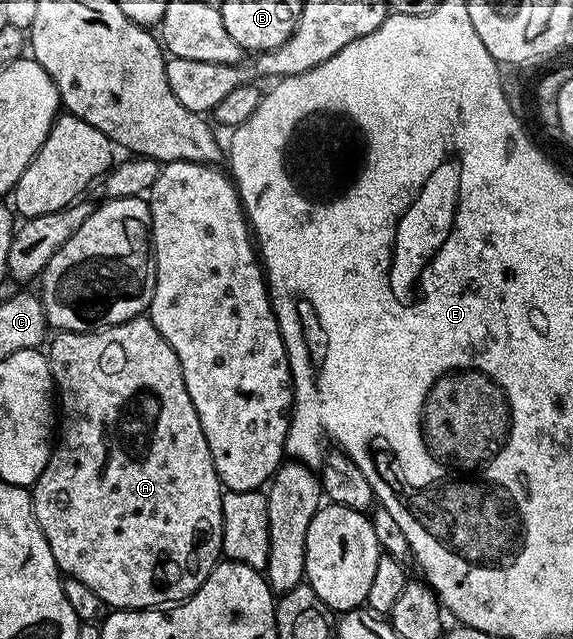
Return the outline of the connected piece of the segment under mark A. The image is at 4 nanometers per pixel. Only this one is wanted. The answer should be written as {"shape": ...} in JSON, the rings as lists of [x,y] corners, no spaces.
{"shape":[[[145,315],[111,328],[97,328],[95,332],[58,330],[49,337],[49,344],[50,373],[54,379],[56,400],[60,405],[60,431],[57,433],[49,462],[32,486],[32,499],[36,522],[40,530],[44,530],[44,538],[48,538],[48,546],[52,546],[52,558],[56,558],[59,572],[96,590],[103,602],[114,610],[156,608],[185,600],[206,581],[214,565],[219,563],[222,551],[224,489],[222,479],[216,474],[212,450],[208,450],[208,438],[204,438],[196,406],[192,406],[192,398],[188,398],[188,386],[184,386],[184,374],[180,370],[180,358],[176,358],[176,350],[172,350],[172,346],[164,342],[160,330],[156,330],[154,323]]]}

